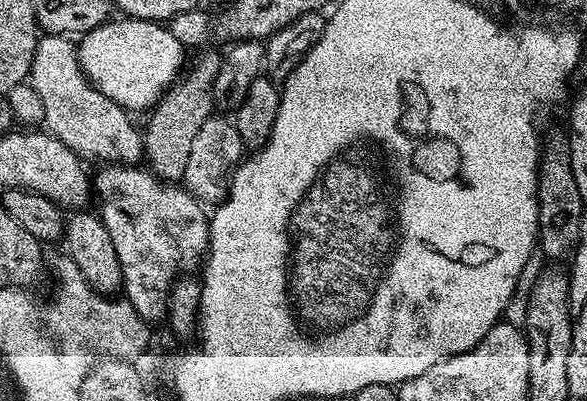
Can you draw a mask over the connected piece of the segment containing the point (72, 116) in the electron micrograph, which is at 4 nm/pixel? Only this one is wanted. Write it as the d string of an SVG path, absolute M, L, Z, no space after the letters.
M44 34L37 42L35 55L32 59L29 84L37 91L43 102L42 119L44 128L57 137L65 146L71 147L77 156L88 159L99 159L101 163L136 164L144 156L144 138L140 128L133 125L126 110L114 100L99 92L81 70L78 63L76 44L68 37Z

